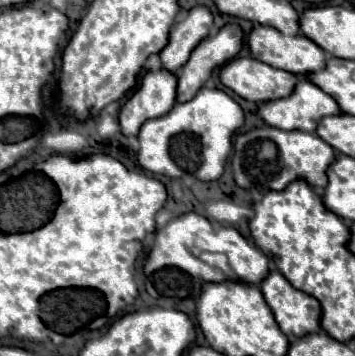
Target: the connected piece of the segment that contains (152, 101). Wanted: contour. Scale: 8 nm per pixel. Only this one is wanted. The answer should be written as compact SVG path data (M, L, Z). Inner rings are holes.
M165 69L149 71L139 89L121 107L119 123L125 137L137 135L139 127L153 117L163 117L175 103L177 77Z

